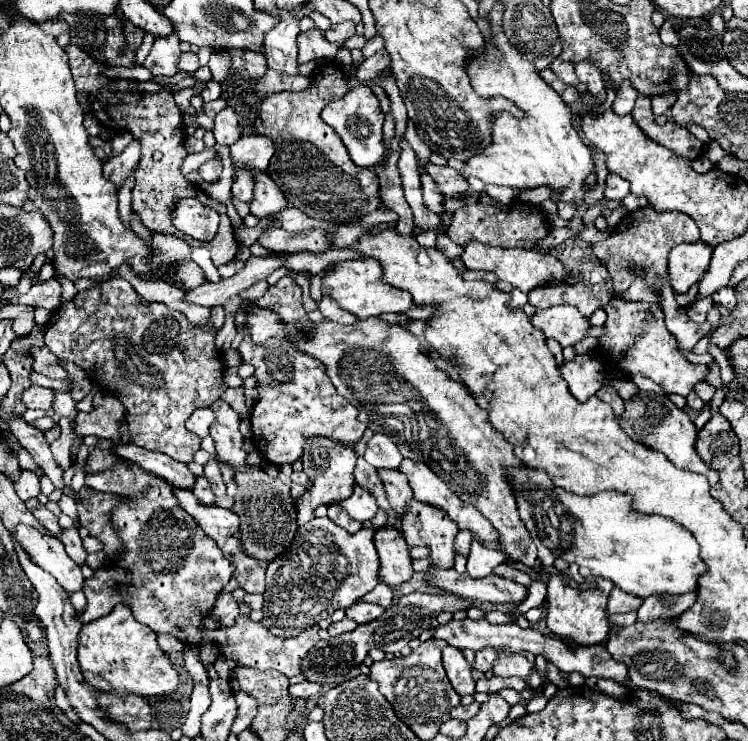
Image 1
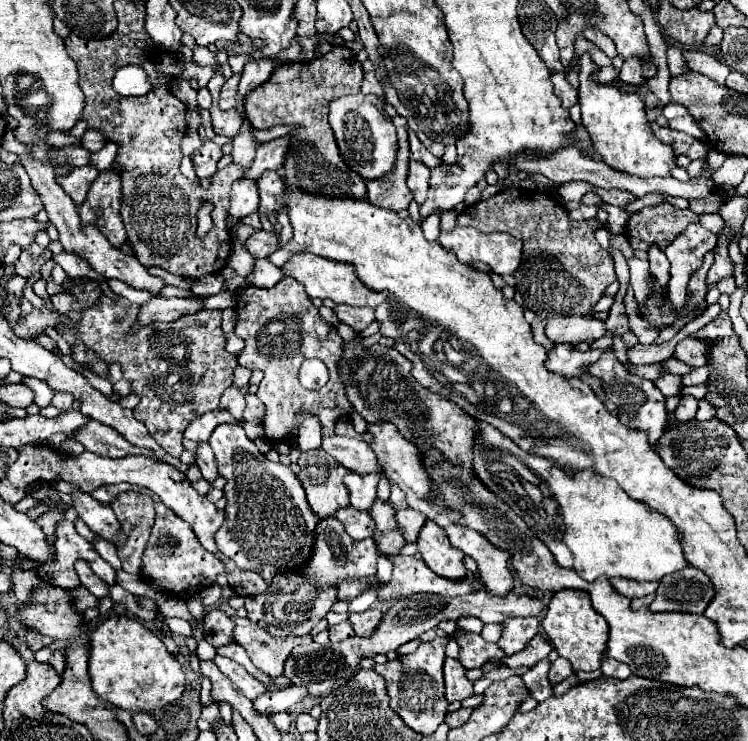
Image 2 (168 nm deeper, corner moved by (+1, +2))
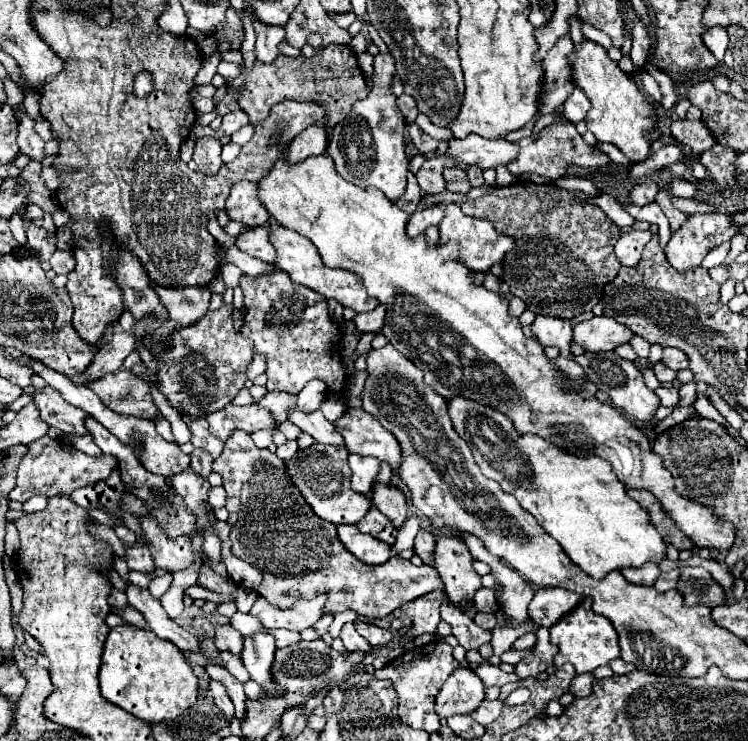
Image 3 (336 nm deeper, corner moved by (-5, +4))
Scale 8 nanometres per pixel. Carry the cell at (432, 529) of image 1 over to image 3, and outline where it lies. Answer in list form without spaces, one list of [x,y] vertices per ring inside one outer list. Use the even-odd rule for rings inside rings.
[[[439,534],[435,542],[435,568],[445,582],[449,600],[471,600],[477,588],[481,588],[481,576],[473,570],[471,554],[463,540],[453,534]]]

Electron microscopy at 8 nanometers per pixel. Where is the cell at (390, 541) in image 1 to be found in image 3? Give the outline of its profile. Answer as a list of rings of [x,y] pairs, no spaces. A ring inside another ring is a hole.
[[[375,484],[371,502],[383,512],[395,528],[401,528],[407,520],[407,502],[405,496],[399,488],[395,486],[385,486],[385,484]]]

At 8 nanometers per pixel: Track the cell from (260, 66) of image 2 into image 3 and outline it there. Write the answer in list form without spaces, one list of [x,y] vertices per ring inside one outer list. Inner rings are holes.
[[[253,22],[257,32],[257,44],[255,44],[255,56],[257,62],[273,62],[279,56],[277,44],[283,40],[283,28],[279,26],[261,26],[261,22]]]

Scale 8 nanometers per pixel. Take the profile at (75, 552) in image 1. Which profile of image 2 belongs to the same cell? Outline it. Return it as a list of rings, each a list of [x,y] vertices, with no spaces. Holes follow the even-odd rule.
[[[77,560],[75,570],[77,570],[79,578],[81,578],[81,584],[83,584],[93,596],[97,596],[99,600],[105,598],[105,596],[109,596],[109,586],[107,586],[103,580],[99,580],[99,576],[93,574],[93,570],[87,566],[85,560]]]

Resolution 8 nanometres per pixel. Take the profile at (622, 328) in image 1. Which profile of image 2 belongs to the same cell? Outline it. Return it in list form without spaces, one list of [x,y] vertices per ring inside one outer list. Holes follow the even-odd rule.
[[[665,372],[657,382],[655,382],[655,386],[663,392],[663,396],[677,396],[679,394],[679,390],[683,388],[683,384],[681,384],[681,376],[677,376],[677,374],[669,374],[669,372]]]

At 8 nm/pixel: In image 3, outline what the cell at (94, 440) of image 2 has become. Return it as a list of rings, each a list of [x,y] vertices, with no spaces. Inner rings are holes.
[[[47,386],[43,392],[37,390],[33,402],[37,404],[41,418],[49,426],[55,426],[63,434],[71,434],[71,436],[89,434],[89,430],[85,428],[85,420],[89,418],[89,414],[85,414],[75,406],[69,406],[69,402],[65,402],[61,394],[57,394],[53,388]]]

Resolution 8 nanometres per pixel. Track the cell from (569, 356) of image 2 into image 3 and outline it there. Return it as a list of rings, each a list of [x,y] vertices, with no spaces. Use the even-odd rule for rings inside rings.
[[[537,316],[533,326],[533,334],[537,336],[541,346],[555,346],[563,358],[573,358],[571,352],[571,322],[563,318],[551,318],[551,316]]]

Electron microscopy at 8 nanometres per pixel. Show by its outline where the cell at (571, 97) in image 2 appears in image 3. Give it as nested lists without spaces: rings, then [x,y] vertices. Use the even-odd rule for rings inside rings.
[[[575,88],[573,94],[563,102],[563,116],[569,120],[569,122],[579,122],[585,118],[587,110],[591,108],[591,102],[589,98],[585,96],[585,92],[581,88]]]

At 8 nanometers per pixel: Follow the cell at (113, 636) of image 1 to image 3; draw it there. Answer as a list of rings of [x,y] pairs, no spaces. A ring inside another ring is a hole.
[[[131,624],[111,628],[101,658],[99,686],[109,702],[149,724],[175,720],[197,700],[197,676],[187,664],[183,652],[171,642],[157,638],[149,628],[137,628]]]

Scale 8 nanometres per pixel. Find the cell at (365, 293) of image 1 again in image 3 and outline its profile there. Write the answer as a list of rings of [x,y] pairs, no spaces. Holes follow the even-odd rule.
[[[273,218],[269,220],[269,226],[271,226],[271,238],[273,238],[273,246],[277,250],[277,260],[275,264],[285,270],[293,282],[297,284],[303,284],[303,286],[309,286],[311,290],[323,294],[325,298],[335,298],[341,306],[349,306],[353,308],[355,312],[369,312],[373,310],[379,300],[377,298],[371,298],[361,282],[361,278],[357,278],[357,274],[349,274],[347,270],[333,270],[333,268],[327,268],[319,256],[319,252],[315,250],[315,246],[305,240],[301,234],[293,232],[293,230],[287,230],[283,226],[279,226]]]

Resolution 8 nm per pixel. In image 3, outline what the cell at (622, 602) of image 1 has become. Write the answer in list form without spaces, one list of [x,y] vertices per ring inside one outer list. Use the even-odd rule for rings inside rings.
[[[649,564],[649,566],[641,566],[639,570],[621,570],[621,574],[623,574],[629,582],[633,582],[633,584],[653,586],[653,584],[657,582],[661,570],[659,570],[659,566]]]

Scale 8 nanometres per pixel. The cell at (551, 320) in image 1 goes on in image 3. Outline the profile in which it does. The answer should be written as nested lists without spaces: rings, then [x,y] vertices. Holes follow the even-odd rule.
[[[593,316],[573,326],[573,340],[589,352],[613,350],[615,346],[629,342],[631,330],[607,316]]]

